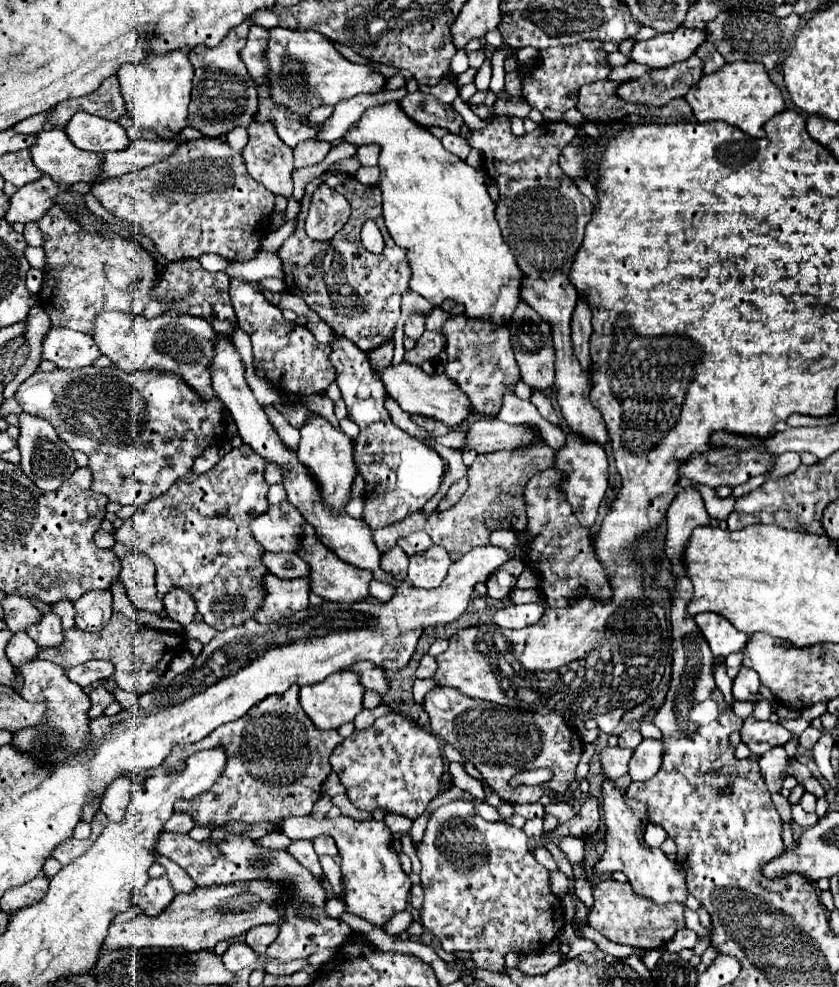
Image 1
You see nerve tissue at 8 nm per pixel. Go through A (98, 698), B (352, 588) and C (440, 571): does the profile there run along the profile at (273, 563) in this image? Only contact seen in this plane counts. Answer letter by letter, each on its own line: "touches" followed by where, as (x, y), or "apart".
A: apart
B: touches (305, 561)
C: apart

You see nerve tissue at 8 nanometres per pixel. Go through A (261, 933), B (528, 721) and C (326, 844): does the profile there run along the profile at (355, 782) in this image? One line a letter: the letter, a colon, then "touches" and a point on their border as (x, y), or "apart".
A: apart
B: touches (432, 734)
C: apart

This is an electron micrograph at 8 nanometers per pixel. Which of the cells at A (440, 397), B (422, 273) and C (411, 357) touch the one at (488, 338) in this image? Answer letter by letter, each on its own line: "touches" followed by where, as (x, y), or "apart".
A: touches (462, 389)
B: touches (483, 320)
C: touches (445, 338)

